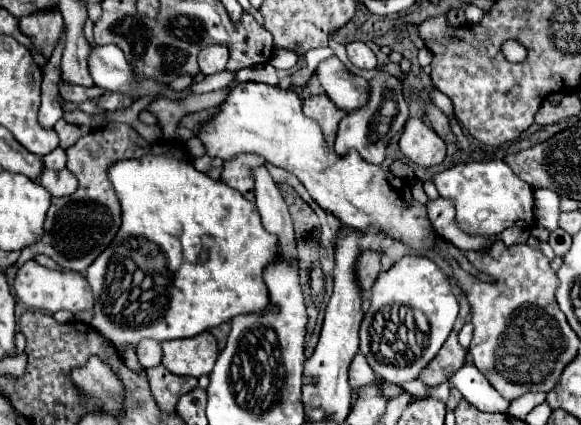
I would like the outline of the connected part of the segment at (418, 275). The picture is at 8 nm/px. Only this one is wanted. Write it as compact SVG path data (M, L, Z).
M404 256L388 272L382 272L378 276L378 280L374 282L370 314L376 314L382 306L392 306L392 304L398 304L398 306L406 304L406 306L418 308L426 314L426 318L430 322L430 342L428 342L426 350L410 366L382 366L382 362L378 362L378 358L374 358L374 350L370 350L370 334L360 334L360 352L366 356L374 374L382 376L386 382L402 384L402 382L418 380L418 374L422 372L422 368L426 368L428 362L438 354L438 350L446 342L446 338L452 332L452 326L458 318L458 300L452 294L452 288L448 284L444 272L432 260L428 260L424 256Z

